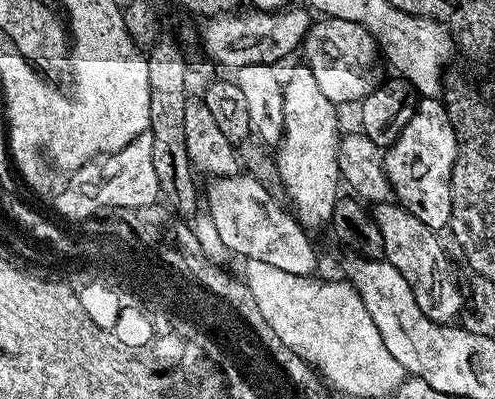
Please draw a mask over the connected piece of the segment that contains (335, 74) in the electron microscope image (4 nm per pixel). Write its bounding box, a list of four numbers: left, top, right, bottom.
[300,16,380,105]

